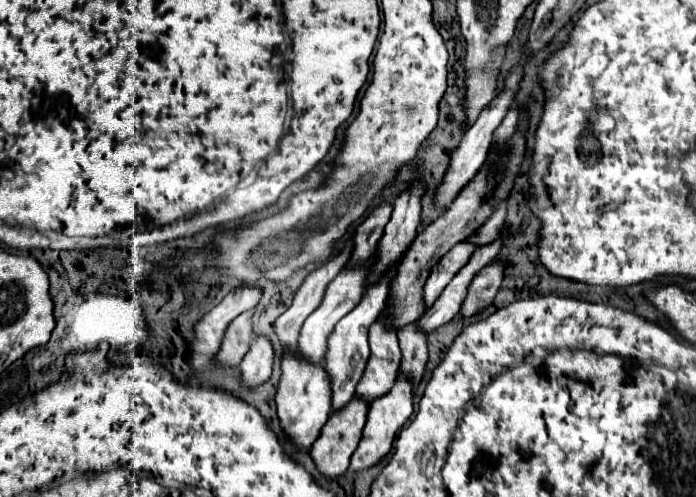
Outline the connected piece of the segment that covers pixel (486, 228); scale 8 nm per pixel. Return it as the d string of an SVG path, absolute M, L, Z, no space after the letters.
M501 203L501 205L497 207L495 215L493 215L485 225L481 225L481 229L477 229L475 235L467 237L467 241L475 243L477 247L481 247L483 243L489 243L491 239L495 239L495 235L499 235L499 229L501 229L503 221L505 221L505 203Z

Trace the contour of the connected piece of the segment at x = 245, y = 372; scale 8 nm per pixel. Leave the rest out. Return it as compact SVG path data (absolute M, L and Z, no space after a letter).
M255 337L251 349L247 351L245 359L241 361L241 379L247 387L261 385L269 379L273 367L275 349L267 337Z

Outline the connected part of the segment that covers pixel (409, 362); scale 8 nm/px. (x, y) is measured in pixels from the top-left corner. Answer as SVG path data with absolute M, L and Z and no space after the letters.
M413 321L405 327L401 327L397 331L397 337L399 337L399 343L401 343L401 351L403 351L401 369L405 369L415 379L415 385L417 385L423 377L425 363L427 363L427 357L429 357L427 337L419 329L419 321Z

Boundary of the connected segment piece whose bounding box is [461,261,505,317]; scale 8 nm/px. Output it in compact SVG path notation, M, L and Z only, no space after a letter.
M493 261L491 265L487 265L485 269L481 269L477 273L477 279L471 281L469 293L467 293L465 303L461 307L463 317L479 313L481 309L485 309L495 299L499 285L503 281L503 271L505 271L505 263Z

